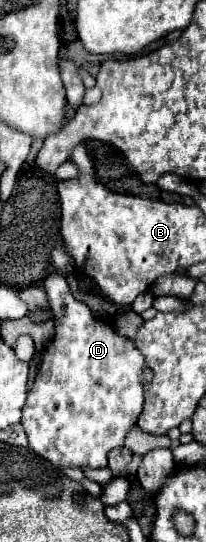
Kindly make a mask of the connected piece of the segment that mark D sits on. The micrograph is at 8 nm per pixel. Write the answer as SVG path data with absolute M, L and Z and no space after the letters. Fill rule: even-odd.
M58 272L48 274L42 286L50 298L52 312L56 318L56 336L46 348L38 376L32 384L32 390L28 392L22 426L26 430L30 448L48 462L56 466L74 466L74 468L82 466L106 468L108 466L106 454L112 448L124 446L128 430L136 424L142 412L144 404L142 382L150 378L150 370L146 368L146 364L142 364L144 362L142 354L138 352L138 348L130 338L118 336L110 322L96 320L90 308L72 296L68 282L62 274Z

